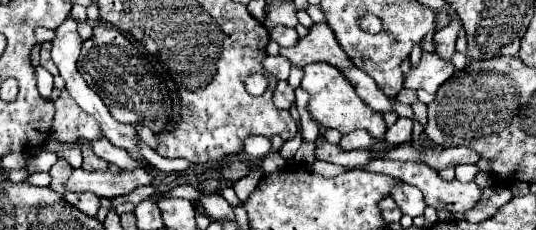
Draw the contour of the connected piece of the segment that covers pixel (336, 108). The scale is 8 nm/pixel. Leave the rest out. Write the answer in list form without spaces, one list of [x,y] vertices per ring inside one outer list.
[[[310,63],[304,67],[304,79],[302,79],[302,89],[310,93],[310,103],[308,111],[312,113],[312,119],[326,127],[326,129],[336,129],[342,135],[356,131],[356,129],[366,129],[372,139],[384,141],[386,133],[386,123],[378,111],[372,111],[372,107],[366,107],[366,103],[356,95],[354,87],[340,75],[340,71],[328,63]]]

